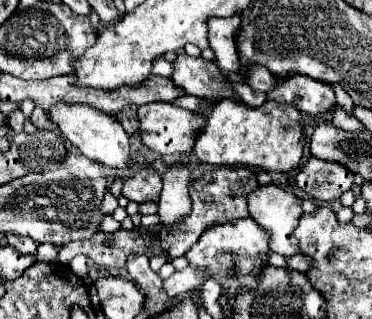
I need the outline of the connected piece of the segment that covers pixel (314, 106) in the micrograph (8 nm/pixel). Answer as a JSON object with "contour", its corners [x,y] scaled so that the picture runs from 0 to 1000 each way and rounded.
{"contour":[[[769,235],[763,248],[747,248],[742,285],[720,285],[720,310],[780,323],[828,361],[876,354],[903,329],[892,273],[849,248],[828,248],[828,235],[785,235],[785,248]]]}

